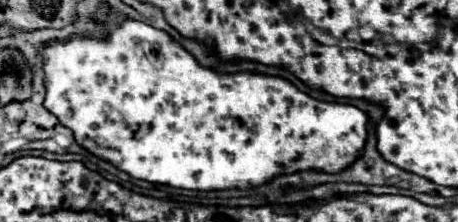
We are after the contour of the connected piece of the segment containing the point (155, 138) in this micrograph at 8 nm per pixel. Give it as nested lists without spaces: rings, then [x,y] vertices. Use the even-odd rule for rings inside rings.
[[[124,22],[120,28],[114,30],[112,38],[108,40],[92,40],[92,38],[72,38],[64,44],[52,42],[44,48],[44,72],[46,72],[46,100],[44,106],[66,126],[74,132],[76,142],[86,148],[88,152],[116,164],[120,170],[128,172],[134,178],[142,178],[148,182],[168,184],[174,188],[188,188],[188,190],[226,190],[226,188],[246,188],[246,186],[260,186],[274,178],[276,174],[296,172],[296,170],[324,170],[324,172],[340,172],[348,164],[352,164],[360,154],[362,146],[366,142],[366,114],[360,112],[354,106],[348,104],[336,104],[336,102],[320,102],[310,98],[308,94],[300,92],[296,86],[282,78],[270,78],[250,72],[240,74],[214,74],[208,68],[202,68],[196,64],[196,60],[180,48],[176,42],[172,42],[164,32],[154,30],[152,26],[144,22]],[[106,108],[116,110],[122,116],[122,122],[112,122],[106,118]],[[142,128],[140,138],[136,138],[136,130]]]

